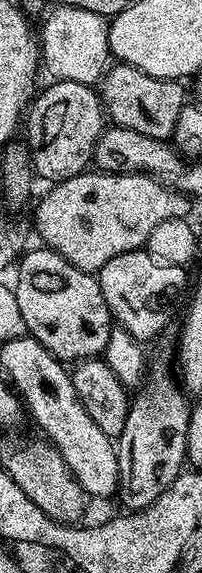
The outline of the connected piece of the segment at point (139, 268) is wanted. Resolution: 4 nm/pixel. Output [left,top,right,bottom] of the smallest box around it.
[96,249,185,341]

